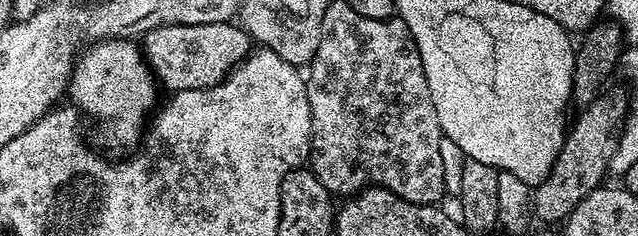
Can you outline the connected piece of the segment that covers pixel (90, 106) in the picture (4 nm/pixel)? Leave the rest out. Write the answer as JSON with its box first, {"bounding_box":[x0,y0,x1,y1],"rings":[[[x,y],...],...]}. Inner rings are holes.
{"bounding_box":[69,38,160,148],"rings":[[[129,38],[108,39],[99,41],[86,50],[77,56],[74,71],[70,75],[69,102],[83,116],[91,115],[94,119],[102,119],[106,126],[102,131],[102,139],[108,146],[137,148],[159,102],[157,99],[158,91],[160,92],[141,46]]]}

